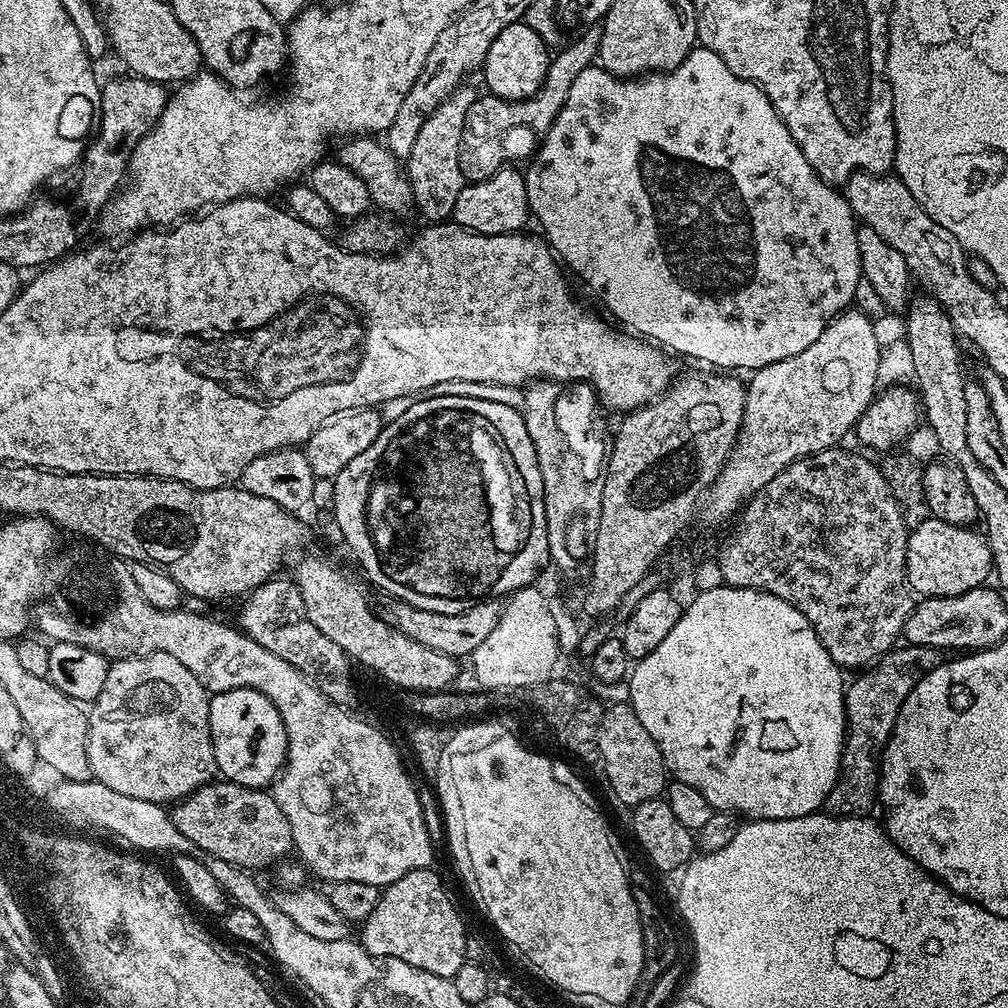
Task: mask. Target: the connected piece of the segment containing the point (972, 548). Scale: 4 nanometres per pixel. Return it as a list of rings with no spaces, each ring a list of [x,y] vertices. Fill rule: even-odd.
[[[929,518],[911,529],[906,546],[908,584],[917,597],[953,596],[979,588],[993,571],[992,555],[983,531],[963,524]]]

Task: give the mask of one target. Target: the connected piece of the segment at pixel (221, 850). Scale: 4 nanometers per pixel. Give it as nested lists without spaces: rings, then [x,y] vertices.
[[[214,778],[183,800],[175,801],[170,811],[174,826],[178,826],[178,830],[182,830],[182,834],[186,834],[186,838],[190,838],[190,842],[194,842],[194,846],[198,846],[204,856],[222,858],[226,862],[237,864],[239,868],[257,870],[256,868],[270,864],[276,866],[293,851],[290,822],[286,822],[286,816],[278,808],[271,791],[263,788],[247,788],[223,778]]]

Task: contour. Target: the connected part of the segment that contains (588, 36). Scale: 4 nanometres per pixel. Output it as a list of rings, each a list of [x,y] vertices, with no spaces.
[[[592,26],[581,40],[561,47],[551,57],[544,84],[531,100],[503,100],[491,94],[477,95],[474,106],[468,111],[468,126],[464,134],[464,147],[460,150],[460,165],[465,177],[475,182],[484,180],[498,171],[505,162],[516,162],[519,156],[531,157],[544,135],[550,130],[554,118],[570,94],[570,86],[582,70],[593,67],[600,50],[600,29]]]

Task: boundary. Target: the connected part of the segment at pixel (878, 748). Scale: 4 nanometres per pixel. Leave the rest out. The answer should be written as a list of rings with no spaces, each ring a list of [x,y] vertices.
[[[905,643],[897,646],[891,652],[881,656],[867,670],[861,671],[856,681],[847,685],[844,694],[844,718],[846,731],[844,733],[844,749],[840,754],[840,773],[834,782],[834,790],[830,790],[826,801],[826,808],[833,816],[868,816],[871,808],[878,804],[878,789],[880,787],[880,757],[884,754],[884,747],[896,730],[896,719],[902,710],[902,702],[914,690],[914,686],[930,670],[934,670],[942,663],[942,652],[939,648],[918,646]]]

